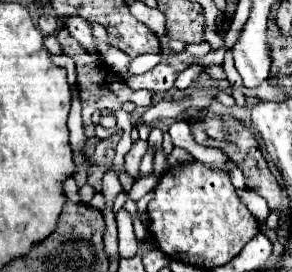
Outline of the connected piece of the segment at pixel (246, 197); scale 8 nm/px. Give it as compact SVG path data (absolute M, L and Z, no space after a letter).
M243 188L243 190L237 190L237 198L243 200L243 204L249 208L249 212L259 220L259 222L265 222L267 216L269 216L269 206L267 202L253 190L249 188Z

